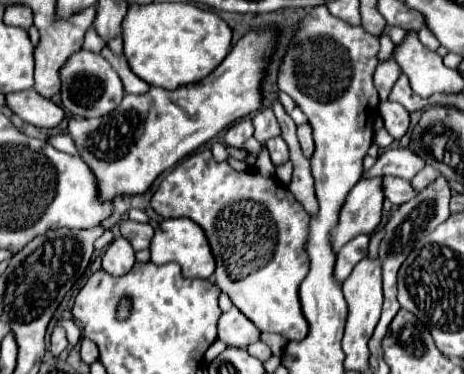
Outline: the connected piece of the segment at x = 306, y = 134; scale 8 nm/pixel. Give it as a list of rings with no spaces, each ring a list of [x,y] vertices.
[[[301,124],[297,126],[297,138],[299,138],[299,144],[301,144],[301,150],[305,154],[305,158],[311,158],[313,156],[313,134],[311,134],[311,126],[309,124]]]

